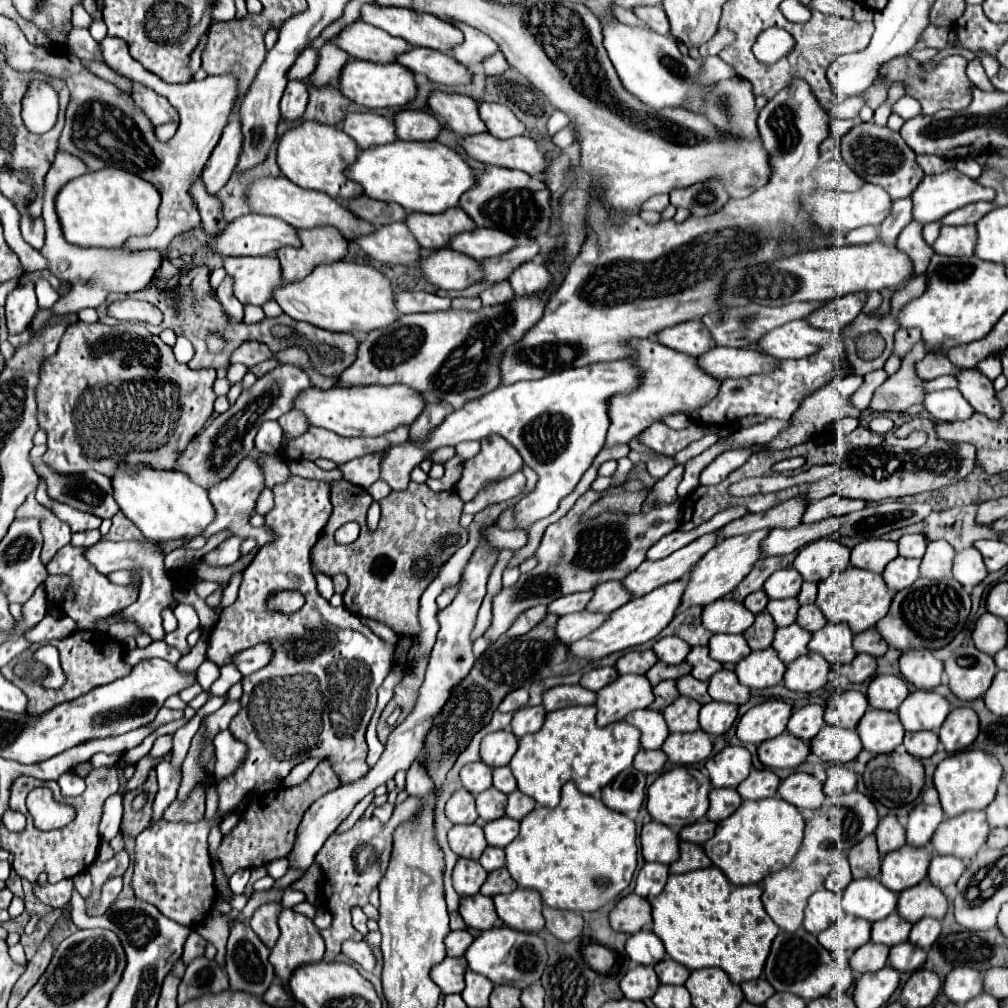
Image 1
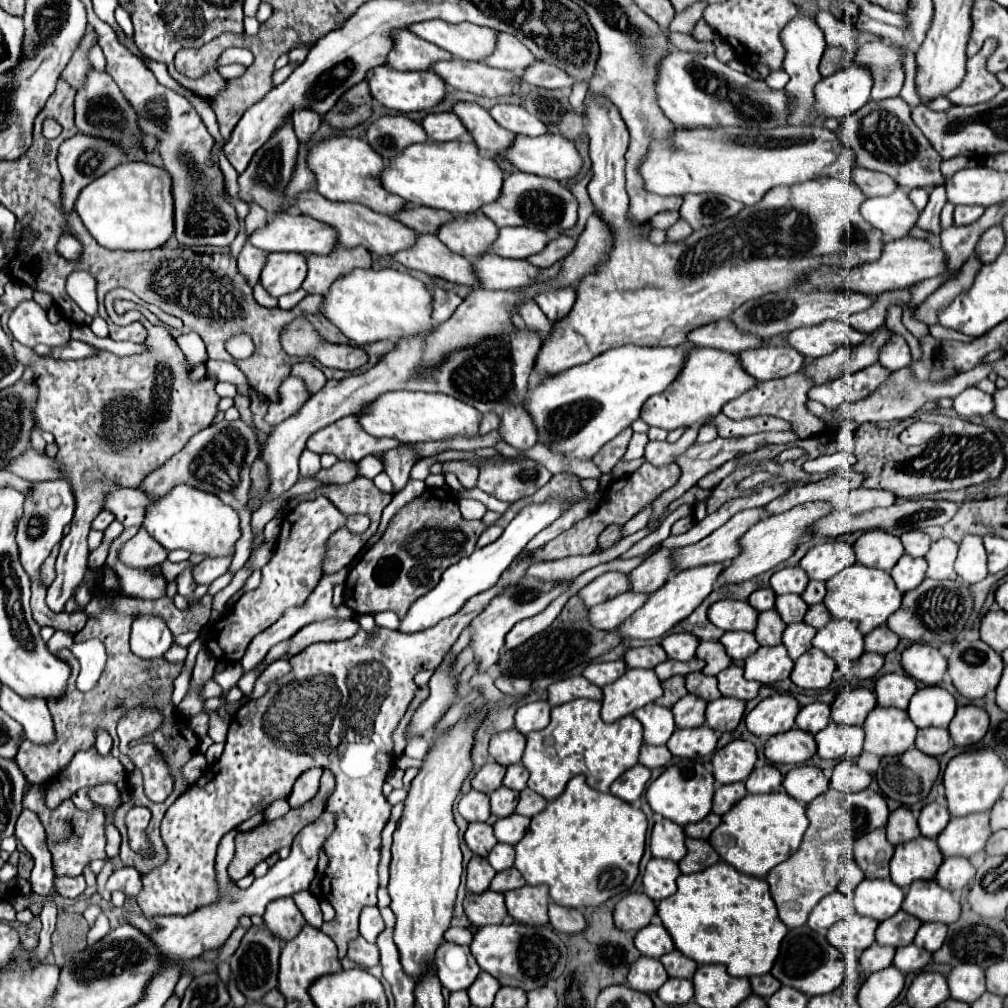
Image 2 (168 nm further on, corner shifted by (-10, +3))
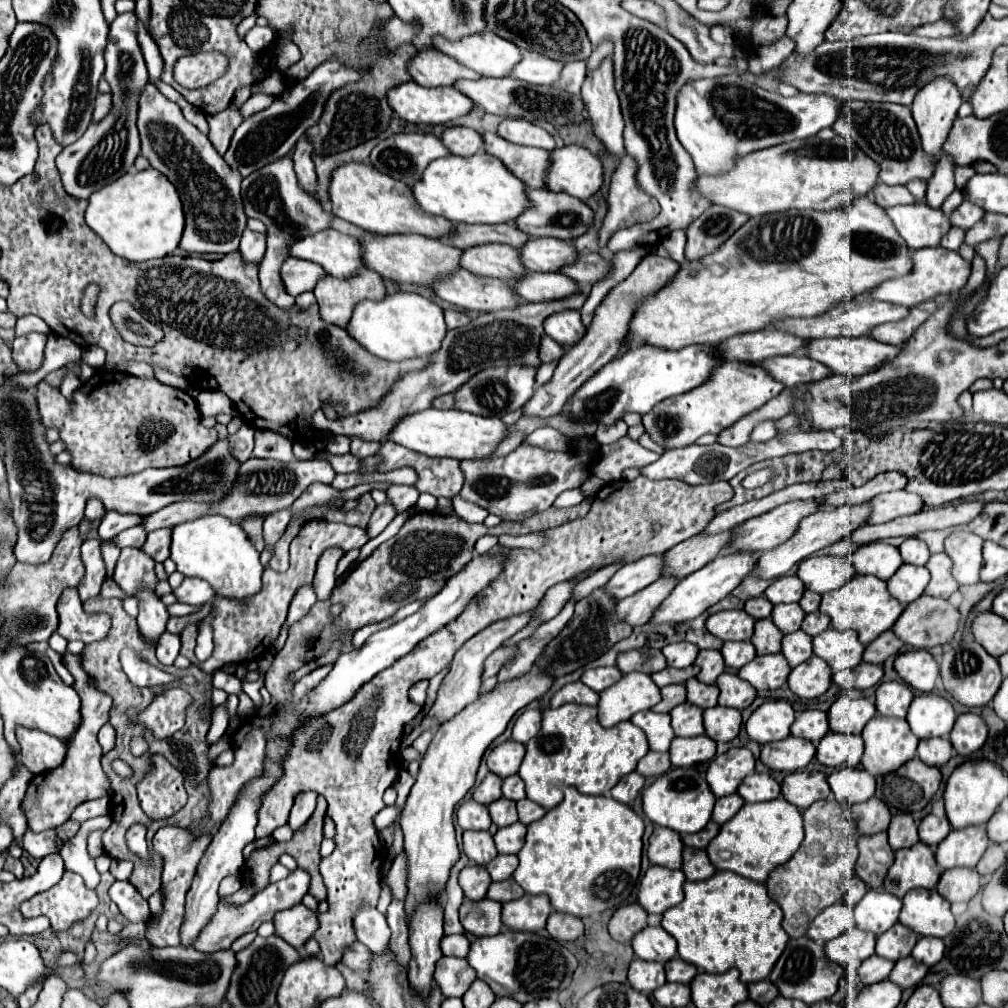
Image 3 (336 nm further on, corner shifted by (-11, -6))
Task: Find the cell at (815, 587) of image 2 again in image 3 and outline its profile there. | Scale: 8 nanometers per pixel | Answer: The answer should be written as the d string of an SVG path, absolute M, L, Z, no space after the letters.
M806 590L806 592L804 592L804 596L802 596L802 600L800 600L798 604L802 606L802 610L804 610L806 614L808 614L808 612L816 612L816 610L818 610L818 606L820 606L820 594Z

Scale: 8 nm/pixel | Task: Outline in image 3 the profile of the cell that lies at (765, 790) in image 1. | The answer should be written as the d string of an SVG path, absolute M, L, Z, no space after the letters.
M748 774L738 786L738 794L746 802L766 802L780 796L780 784L770 774Z

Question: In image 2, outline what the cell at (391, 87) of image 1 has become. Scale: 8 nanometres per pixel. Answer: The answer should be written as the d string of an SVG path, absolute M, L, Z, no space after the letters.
M379 65L375 69L369 69L365 75L371 95L373 99L377 99L381 105L401 111L401 113L409 113L409 111L423 111L423 109L431 109L433 105L437 105L443 95L445 95L445 83L443 79L439 79L439 75L435 75L431 69L425 71L395 71L387 65Z

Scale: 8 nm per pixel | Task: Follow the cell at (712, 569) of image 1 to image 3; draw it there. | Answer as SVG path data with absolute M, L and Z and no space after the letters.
M862 504L862 506L838 506L838 508L826 508L826 510L820 510L808 518L804 518L796 530L796 534L786 540L784 544L772 548L772 550L766 550L760 554L758 558L758 568L760 568L760 578L766 578L766 580L772 580L772 578L778 578L778 576L784 576L794 564L802 562L804 558L808 558L810 554L826 548L826 546L832 546L836 542L840 542L842 538L850 536L856 528L864 526L868 522L868 516L870 516L872 508L868 504Z

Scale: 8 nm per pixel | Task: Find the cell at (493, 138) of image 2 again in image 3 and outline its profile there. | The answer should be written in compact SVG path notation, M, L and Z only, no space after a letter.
M484 134L486 152L500 158L506 168L520 176L528 188L544 188L546 174L550 170L550 152L540 148L528 148L512 144L498 134Z

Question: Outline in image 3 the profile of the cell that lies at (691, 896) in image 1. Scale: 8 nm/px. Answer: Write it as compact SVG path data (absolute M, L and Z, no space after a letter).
M718 870L708 880L684 884L684 900L664 912L662 928L676 938L684 962L714 974L738 968L740 980L750 984L766 980L786 948L790 936L782 928L782 916L782 908L768 896L766 884Z

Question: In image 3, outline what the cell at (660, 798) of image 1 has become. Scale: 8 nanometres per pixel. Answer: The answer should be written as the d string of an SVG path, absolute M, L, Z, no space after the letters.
M670 768L670 772L656 778L654 784L644 788L642 792L642 808L644 814L658 826L666 826L676 830L678 834L700 832L712 814L716 796L708 788L706 780L694 768Z

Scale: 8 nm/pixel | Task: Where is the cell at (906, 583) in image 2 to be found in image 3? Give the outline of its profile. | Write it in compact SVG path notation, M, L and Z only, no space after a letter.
M902 564L898 572L888 580L888 592L906 606L926 590L928 582L930 572L924 566Z

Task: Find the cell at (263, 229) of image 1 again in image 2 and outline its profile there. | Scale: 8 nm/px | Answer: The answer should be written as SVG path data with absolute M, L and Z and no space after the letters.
M275 213L267 219L267 225L253 231L247 239L253 247L259 247L267 253L271 251L295 251L295 253L319 253L325 255L337 241L335 231L327 227L325 223L319 223L305 215L291 215L291 213Z

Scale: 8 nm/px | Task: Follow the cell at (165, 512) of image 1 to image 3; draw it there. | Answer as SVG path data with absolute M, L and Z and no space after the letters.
M202 516L202 518L182 522L182 524L174 526L170 558L176 562L176 568L178 568L180 574L206 580L212 586L216 596L222 596L222 598L228 598L228 600L246 600L246 598L258 594L260 588L262 588L264 566L260 564L260 554L250 544L250 540L248 540L246 532L242 530L242 526L228 520L228 518L224 518L224 516Z

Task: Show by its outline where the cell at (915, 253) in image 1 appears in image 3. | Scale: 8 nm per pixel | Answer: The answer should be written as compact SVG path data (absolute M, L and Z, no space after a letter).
M948 154L940 156L936 170L934 170L932 178L928 180L928 192L926 192L926 202L932 208L940 208L942 202L946 200L946 196L956 188L954 186L954 168L956 168L956 164L954 164L952 156L948 156Z

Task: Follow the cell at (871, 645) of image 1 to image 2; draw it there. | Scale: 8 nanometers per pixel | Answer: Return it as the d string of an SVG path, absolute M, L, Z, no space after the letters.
M887 625L877 627L875 631L865 635L865 651L873 651L879 655L887 655L889 651L893 651L899 643L899 637L895 633L889 631Z

